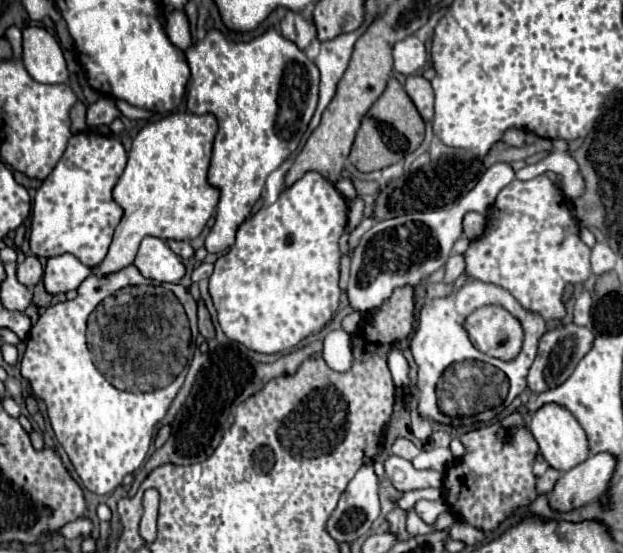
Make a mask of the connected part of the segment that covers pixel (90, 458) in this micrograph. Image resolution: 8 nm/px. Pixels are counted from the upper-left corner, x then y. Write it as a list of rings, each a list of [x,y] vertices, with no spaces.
[[[134,265],[116,273],[98,277],[90,275],[78,287],[74,301],[48,307],[26,339],[26,353],[20,361],[20,373],[32,391],[46,403],[48,419],[56,439],[70,457],[84,487],[96,495],[112,493],[128,473],[134,473],[146,459],[154,441],[154,427],[166,415],[172,399],[185,381],[182,372],[170,385],[148,392],[128,393],[112,387],[100,371],[96,371],[88,355],[86,331],[88,315],[112,291],[132,285],[159,285],[144,278]]]

